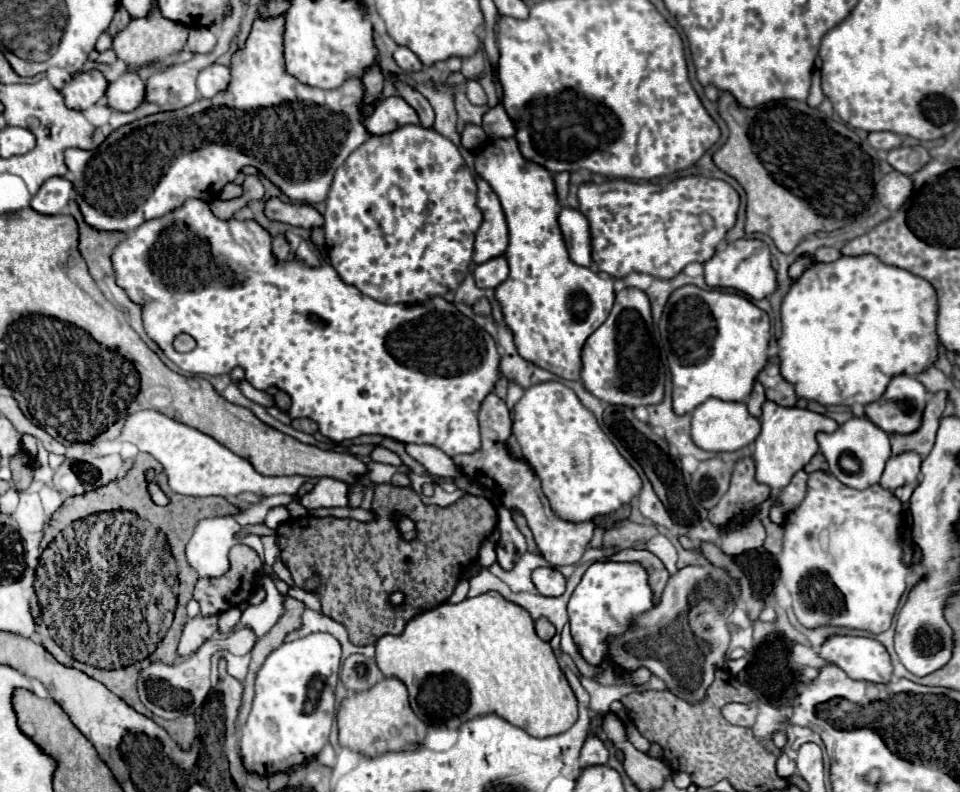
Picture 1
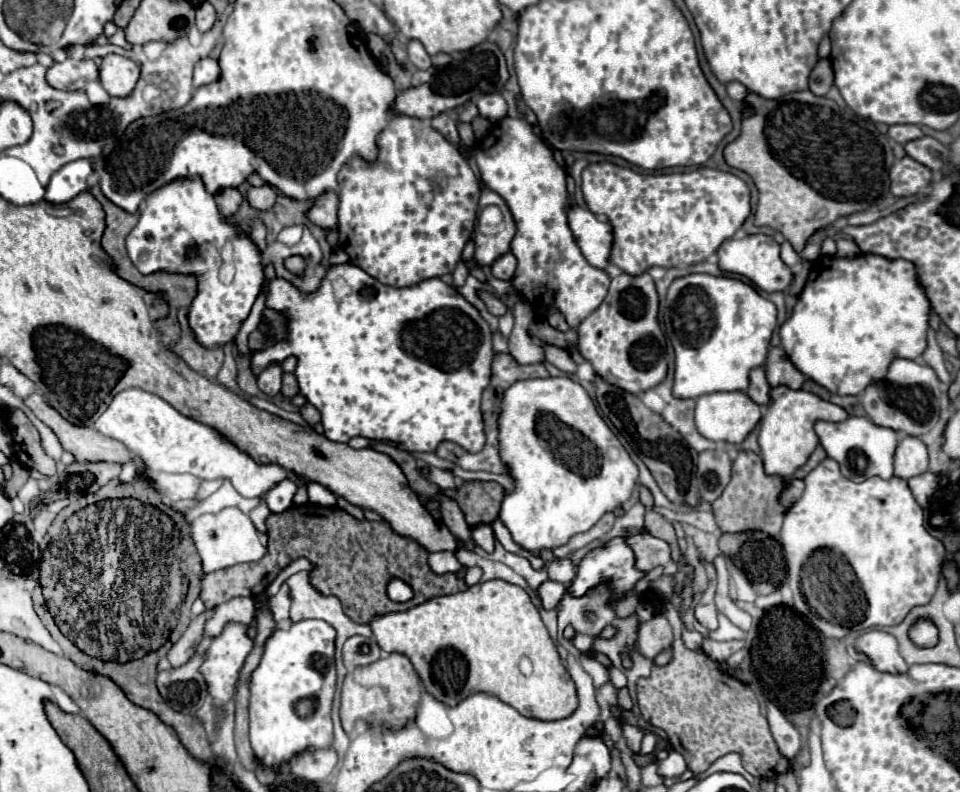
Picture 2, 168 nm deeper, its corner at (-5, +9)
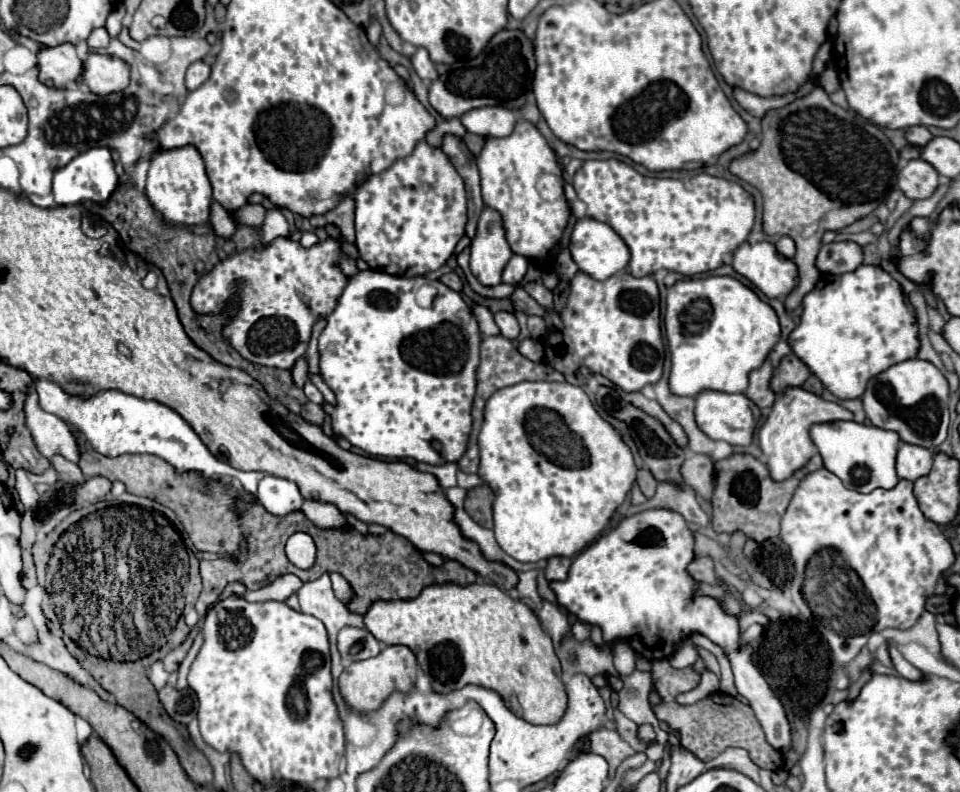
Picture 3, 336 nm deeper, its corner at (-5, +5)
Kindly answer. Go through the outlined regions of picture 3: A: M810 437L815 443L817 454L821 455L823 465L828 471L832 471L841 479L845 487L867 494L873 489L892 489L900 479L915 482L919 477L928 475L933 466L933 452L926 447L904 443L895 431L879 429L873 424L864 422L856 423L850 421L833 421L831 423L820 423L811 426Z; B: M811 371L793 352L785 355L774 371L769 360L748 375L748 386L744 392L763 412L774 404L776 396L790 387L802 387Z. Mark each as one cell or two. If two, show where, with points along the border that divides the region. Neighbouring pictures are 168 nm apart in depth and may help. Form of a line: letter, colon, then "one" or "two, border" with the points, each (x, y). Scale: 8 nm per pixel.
A: two, border (901, 441), (897, 446), (895, 454), (895, 472), (900, 478)
B: two, border (774, 371), (769, 379), (769, 387), (777, 394)

